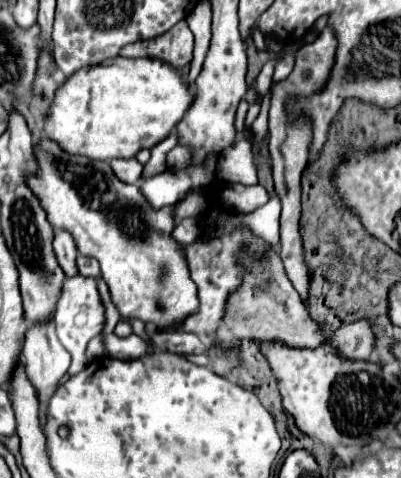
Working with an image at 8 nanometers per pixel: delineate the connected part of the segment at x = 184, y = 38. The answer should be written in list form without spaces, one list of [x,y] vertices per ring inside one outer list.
[[[186,20],[179,21],[164,35],[138,41],[128,47],[120,49],[122,57],[150,57],[150,59],[162,59],[164,63],[170,63],[174,69],[182,69],[192,60],[194,49],[194,36],[190,31]]]

